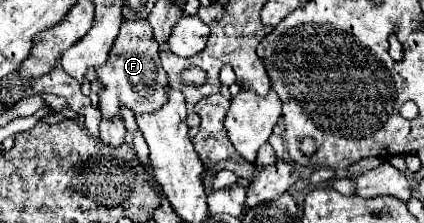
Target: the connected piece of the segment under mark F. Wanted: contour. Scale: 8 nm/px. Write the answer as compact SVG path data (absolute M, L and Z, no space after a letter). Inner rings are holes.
M146 19L140 21L124 21L120 27L120 33L112 45L110 57L104 67L96 71L98 81L102 83L100 89L100 113L104 119L122 117L122 107L128 107L134 111L134 115L140 113L152 113L158 111L164 101L168 101L168 77L164 73L164 67L160 63L158 55L158 43L152 37L152 29Z

